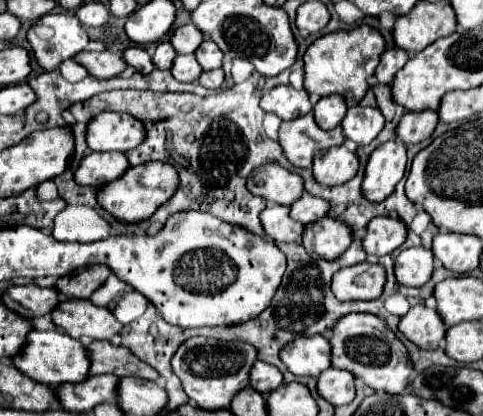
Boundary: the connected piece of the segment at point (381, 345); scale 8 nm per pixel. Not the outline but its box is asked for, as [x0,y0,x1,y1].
[330,314,414,394]

